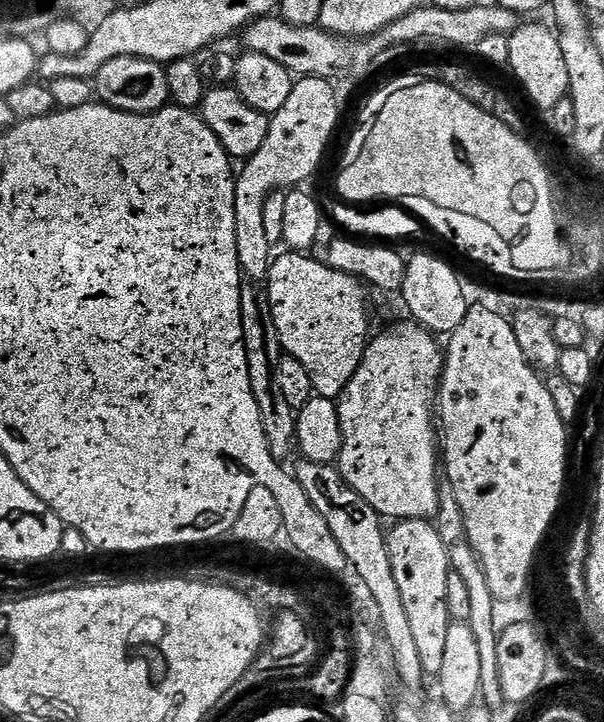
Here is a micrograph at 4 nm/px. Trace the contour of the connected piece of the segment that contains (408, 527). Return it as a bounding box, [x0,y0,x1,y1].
[386,520,454,678]

